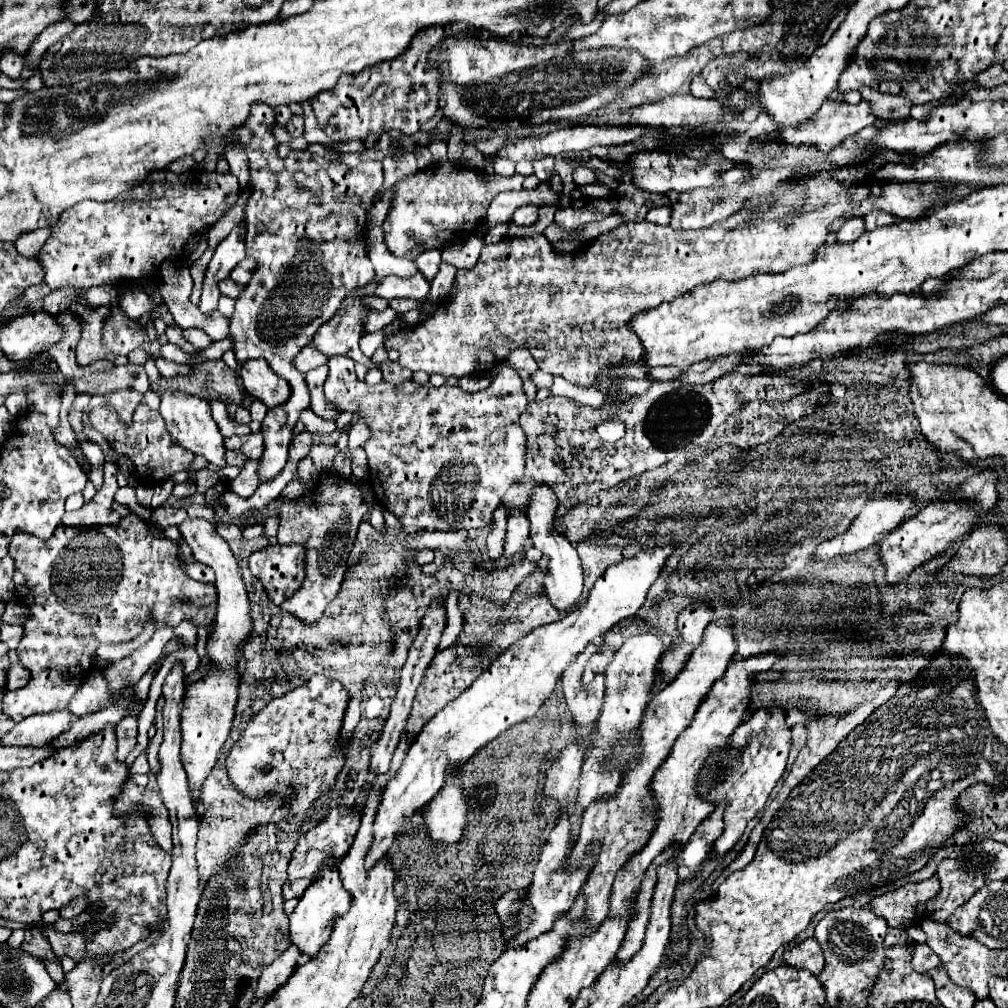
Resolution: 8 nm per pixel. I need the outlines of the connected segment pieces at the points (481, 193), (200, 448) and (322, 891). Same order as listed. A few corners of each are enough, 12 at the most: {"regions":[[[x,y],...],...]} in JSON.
{"regions":[[[449,161],[395,184],[387,248],[417,260],[465,240],[499,192],[535,174]],[[165,390],[161,416],[169,436],[213,466],[227,466],[211,408]],[[337,864],[289,916],[291,942],[315,956],[351,906]]]}

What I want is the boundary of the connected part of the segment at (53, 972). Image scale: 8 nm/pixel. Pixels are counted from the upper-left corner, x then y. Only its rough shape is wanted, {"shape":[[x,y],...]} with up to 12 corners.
{"shape":[[45,960],[49,976],[55,984],[63,984],[65,974],[59,962]]}

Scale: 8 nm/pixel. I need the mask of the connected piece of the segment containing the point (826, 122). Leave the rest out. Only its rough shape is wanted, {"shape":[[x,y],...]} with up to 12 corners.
{"shape":[[827,100],[815,120],[783,128],[789,144],[835,148],[875,124],[871,104]]}

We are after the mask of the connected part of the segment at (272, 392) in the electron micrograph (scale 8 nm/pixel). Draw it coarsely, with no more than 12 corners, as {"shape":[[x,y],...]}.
{"shape":[[261,358],[241,366],[249,396],[277,408],[291,386]]}

